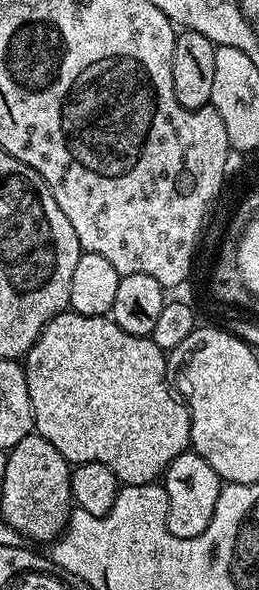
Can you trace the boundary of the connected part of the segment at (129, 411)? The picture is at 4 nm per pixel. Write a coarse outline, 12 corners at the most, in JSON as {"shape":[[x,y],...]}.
{"shape":[[57,314],[27,352],[34,430],[158,482],[190,446],[167,355]]}

